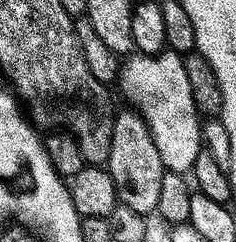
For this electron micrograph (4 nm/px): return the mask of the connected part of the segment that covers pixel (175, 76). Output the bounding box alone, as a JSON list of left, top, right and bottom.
[120,51,203,174]

